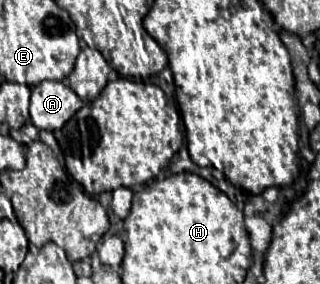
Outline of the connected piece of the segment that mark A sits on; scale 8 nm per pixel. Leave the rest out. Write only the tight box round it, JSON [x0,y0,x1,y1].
[31,81,83,129]

